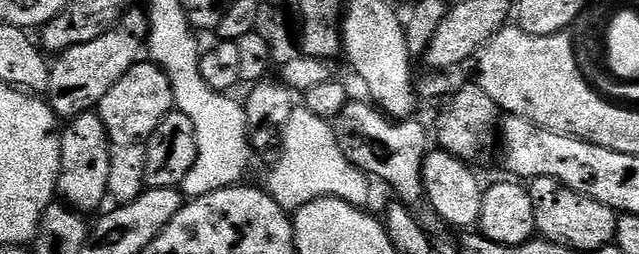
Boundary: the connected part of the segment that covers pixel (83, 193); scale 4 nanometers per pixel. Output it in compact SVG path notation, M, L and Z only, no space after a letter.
M97 112L81 114L69 119L61 131L60 164L62 170L58 173L57 197L77 210L83 216L90 216L93 210L101 211L102 205L108 202L110 189L108 176L112 172L112 156L108 128L104 128L104 120Z

